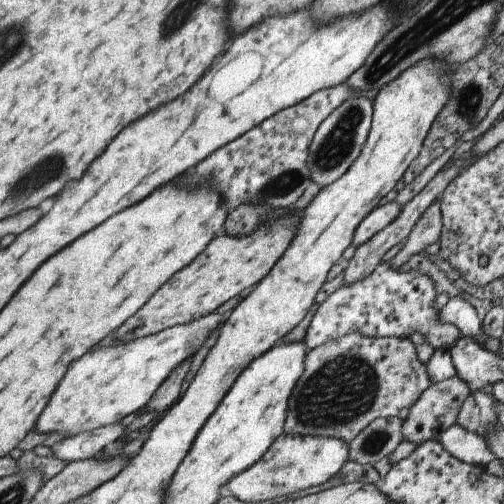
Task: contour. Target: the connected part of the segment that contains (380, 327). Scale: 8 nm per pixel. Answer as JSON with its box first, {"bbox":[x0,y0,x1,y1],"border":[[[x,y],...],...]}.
{"bbox":[303,263,461,351],"border":[[[381,263],[368,278],[338,288],[318,305],[303,339],[304,346],[310,351],[348,334],[409,339],[414,332],[418,332],[435,350],[450,350],[461,338],[461,333],[456,326],[438,318],[440,309],[433,306],[437,294],[436,284],[428,274],[416,270],[402,272],[389,263]]]}

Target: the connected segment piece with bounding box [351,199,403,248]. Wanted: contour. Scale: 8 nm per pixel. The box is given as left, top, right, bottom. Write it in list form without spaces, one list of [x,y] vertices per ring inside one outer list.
[[[392,199],[384,201],[384,206],[374,208],[362,222],[359,228],[356,228],[351,245],[358,248],[365,244],[380,230],[389,226],[400,214],[402,206],[398,205]]]

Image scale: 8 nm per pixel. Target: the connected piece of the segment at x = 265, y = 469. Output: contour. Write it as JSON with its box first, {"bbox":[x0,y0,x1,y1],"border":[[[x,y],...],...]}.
{"bbox":[224,433,350,503],"border":[[[283,433],[272,442],[272,446],[256,464],[232,476],[224,486],[240,502],[258,503],[282,498],[300,490],[325,484],[342,470],[349,458],[350,446],[340,438]]]}

